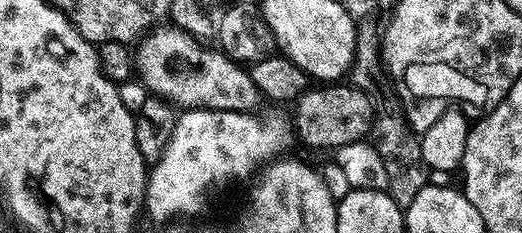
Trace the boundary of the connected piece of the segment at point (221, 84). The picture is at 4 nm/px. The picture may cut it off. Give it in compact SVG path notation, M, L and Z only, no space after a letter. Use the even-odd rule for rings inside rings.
M155 27L137 45L137 73L153 95L161 96L179 109L207 108L213 112L257 113L260 93L249 71L237 60L231 60L225 52L206 47L210 46L205 46L178 27Z

